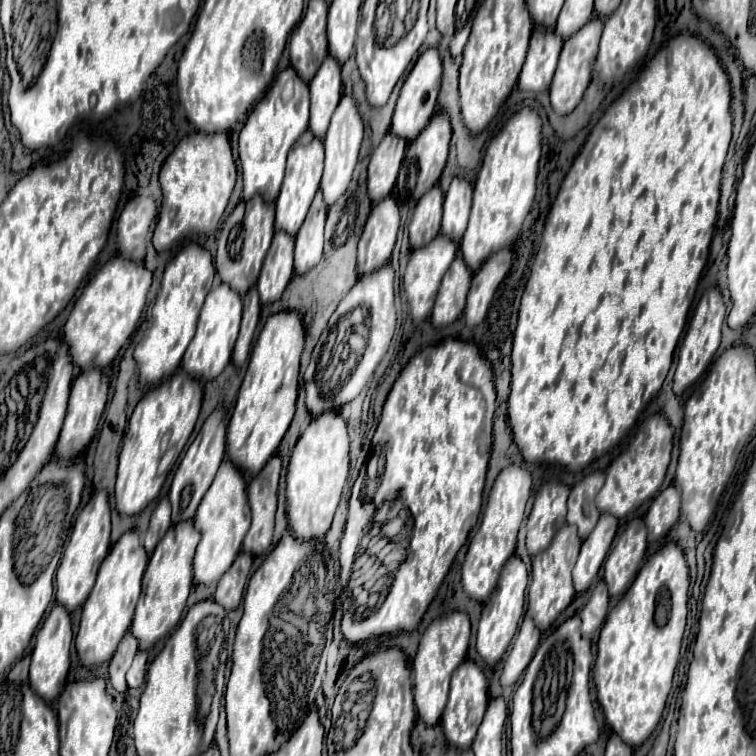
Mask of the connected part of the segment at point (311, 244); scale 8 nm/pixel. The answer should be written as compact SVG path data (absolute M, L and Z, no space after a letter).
M318 191L308 215L296 233L296 247L294 247L294 269L296 273L306 273L322 259L322 245L324 245L324 221L326 221L326 203L322 201L322 193Z

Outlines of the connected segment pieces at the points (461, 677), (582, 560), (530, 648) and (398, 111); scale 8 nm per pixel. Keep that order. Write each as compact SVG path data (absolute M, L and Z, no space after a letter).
M466 659L464 663L458 665L458 669L452 675L448 703L446 703L446 709L444 709L442 719L440 719L444 735L446 735L446 739L448 739L448 743L452 747L462 751L462 749L468 749L472 745L472 741L476 737L476 731L478 731L478 727L482 723L486 705L488 705L488 683L486 683L486 677L484 677L482 669L474 661Z
M602 513L590 537L584 539L578 561L574 565L572 579L576 591L588 591L588 587L596 579L616 531L618 531L618 519L610 517L608 513Z
M526 613L524 621L520 625L520 631L516 635L516 641L514 641L514 645L506 657L506 663L504 663L504 673L500 677L502 687L510 687L520 679L520 675L528 667L530 659L534 657L534 651L540 643L540 637L542 637L540 629L536 627L534 619Z
M428 47L420 57L418 61L414 63L412 71L408 73L404 85L402 85L402 91L400 91L400 97L398 97L398 103L396 103L396 109L394 109L394 117L392 117L392 127L390 131L406 141L412 141L422 129L424 125L430 121L430 117L436 113L436 97L438 97L438 89L440 89L440 75L442 75L442 61L440 61L440 55L436 51L436 47Z

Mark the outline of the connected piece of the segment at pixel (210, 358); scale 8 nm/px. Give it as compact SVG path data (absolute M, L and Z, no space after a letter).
M226 283L214 287L206 295L206 301L200 309L196 333L194 333L186 353L182 357L182 369L198 381L216 379L222 373L222 369L226 367L226 363L230 361L232 347L234 347L236 337L238 337L240 319L242 319L242 299L240 299L240 295Z

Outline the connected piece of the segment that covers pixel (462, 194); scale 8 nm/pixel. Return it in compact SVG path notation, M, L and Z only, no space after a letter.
M454 177L450 189L444 197L444 217L442 217L442 233L452 241L460 241L472 205L472 183L462 177Z

